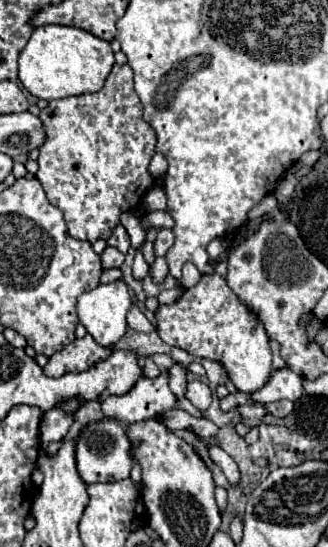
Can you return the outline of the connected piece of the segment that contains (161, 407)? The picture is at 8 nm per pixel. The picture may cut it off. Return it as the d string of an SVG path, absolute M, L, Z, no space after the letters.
M160 373L160 377L156 379L142 377L126 395L108 397L102 401L104 417L124 425L132 425L152 417L158 419L172 409L184 409L194 417L200 417L200 411L190 401L178 401L174 397L168 387L168 373Z

